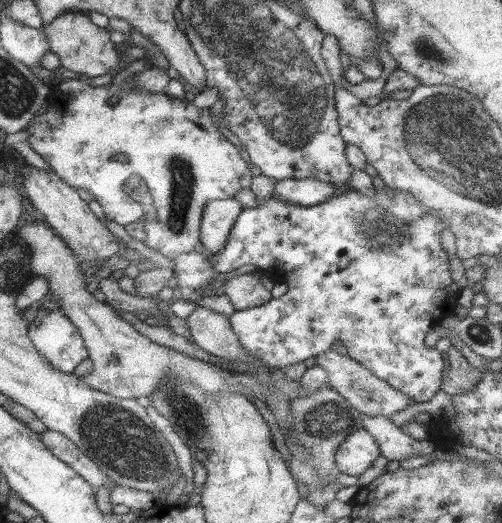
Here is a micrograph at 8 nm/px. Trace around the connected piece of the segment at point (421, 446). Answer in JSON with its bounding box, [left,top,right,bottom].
[361,415,435,462]

